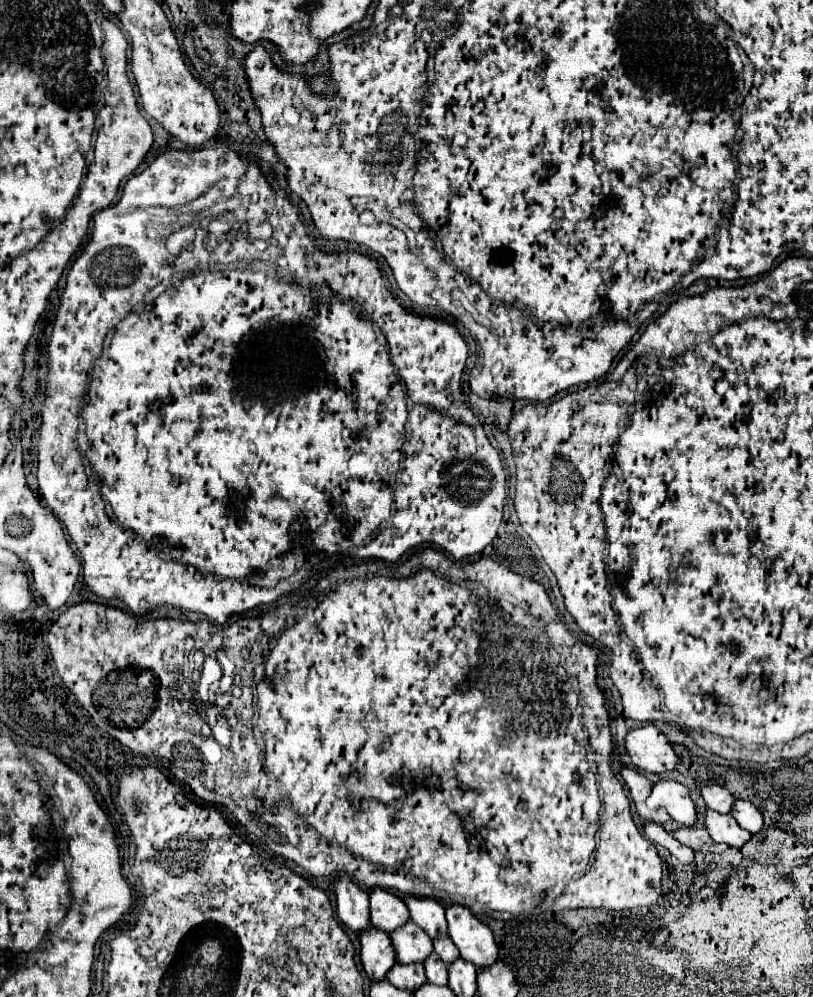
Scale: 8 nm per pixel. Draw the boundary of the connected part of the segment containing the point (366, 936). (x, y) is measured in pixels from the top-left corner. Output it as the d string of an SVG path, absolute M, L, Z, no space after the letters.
M367 929L361 933L361 961L371 981L383 981L385 973L395 965L395 951L387 933Z

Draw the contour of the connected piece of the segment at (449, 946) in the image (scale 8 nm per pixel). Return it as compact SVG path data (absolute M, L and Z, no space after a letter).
M435 937L433 939L433 945L435 945L435 953L441 957L441 961L445 965L451 965L453 961L457 961L461 955L457 953L457 947L453 945L453 941L449 941L449 937Z

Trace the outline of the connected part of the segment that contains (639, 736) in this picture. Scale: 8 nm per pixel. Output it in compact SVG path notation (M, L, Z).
M645 725L631 731L625 739L631 761L649 773L665 773L675 769L679 757L667 737L655 725Z

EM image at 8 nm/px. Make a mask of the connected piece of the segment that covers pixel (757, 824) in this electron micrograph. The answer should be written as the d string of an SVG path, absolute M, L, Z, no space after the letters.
M743 799L737 801L731 811L731 817L735 817L737 823L749 833L759 833L763 829L763 813L751 801L743 801Z

